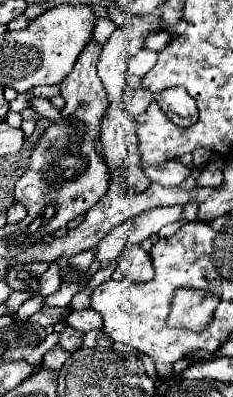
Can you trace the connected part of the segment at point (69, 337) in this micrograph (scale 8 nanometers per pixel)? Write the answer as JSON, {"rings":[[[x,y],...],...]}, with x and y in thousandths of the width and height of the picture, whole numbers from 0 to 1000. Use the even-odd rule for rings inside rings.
{"rings":[[[288,821],[288,826],[262,836],[262,856],[253,856],[253,866],[262,866],[279,882],[322,887],[322,882],[348,872],[348,851],[356,851],[356,836],[313,831],[305,821]]]}

